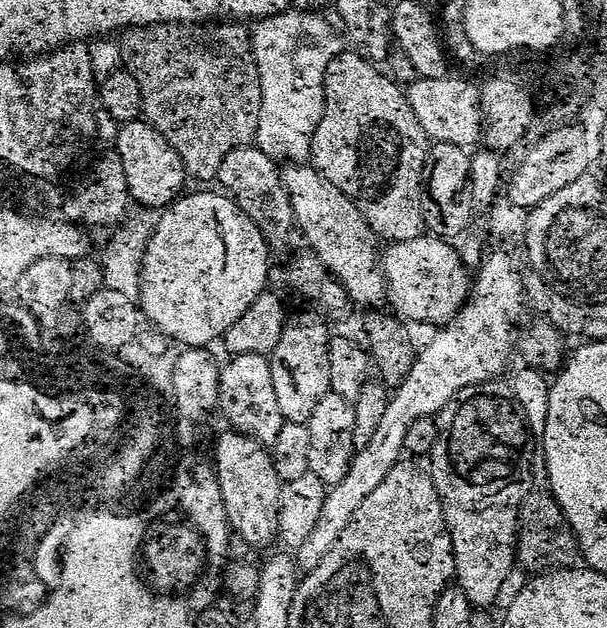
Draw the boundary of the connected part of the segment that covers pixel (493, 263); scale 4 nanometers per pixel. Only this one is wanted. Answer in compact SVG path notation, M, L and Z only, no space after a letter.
M498 250L481 261L473 277L470 295L462 308L446 325L434 330L430 340L415 353L408 374L402 379L387 399L379 425L372 432L366 446L357 449L350 460L348 473L340 482L327 489L320 517L312 533L303 539L297 548L297 565L309 570L318 565L324 554L331 549L340 531L351 521L364 498L368 498L388 470L401 459L406 430L413 421L433 417L455 396L459 390L472 384L484 384L496 375L507 362L518 340L516 324L526 312L523 273L517 260L508 252Z

